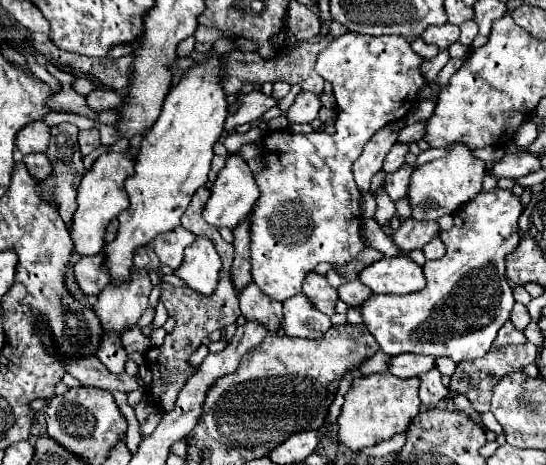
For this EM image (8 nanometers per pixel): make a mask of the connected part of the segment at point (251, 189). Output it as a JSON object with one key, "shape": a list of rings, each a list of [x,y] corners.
{"shape":[[[229,155],[229,163],[225,165],[225,171],[221,171],[221,175],[217,175],[217,179],[211,187],[211,197],[203,209],[203,219],[217,229],[221,229],[221,227],[235,229],[253,209],[257,195],[259,195],[259,191],[257,191],[257,185],[255,185],[249,165],[241,157]]]}

